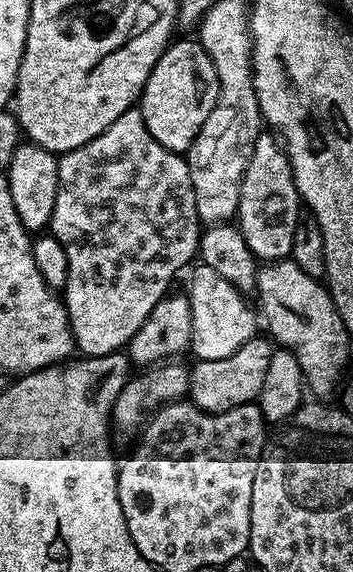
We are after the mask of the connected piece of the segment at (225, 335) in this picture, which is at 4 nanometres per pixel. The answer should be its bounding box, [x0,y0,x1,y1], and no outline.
[188,265,260,361]

